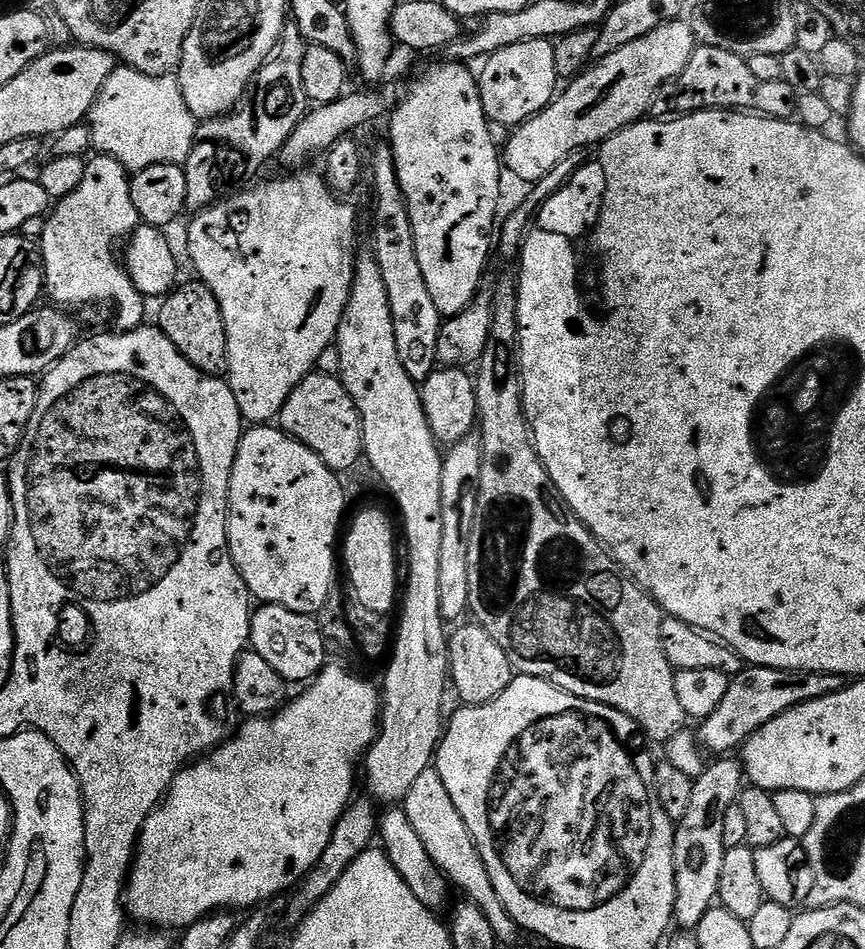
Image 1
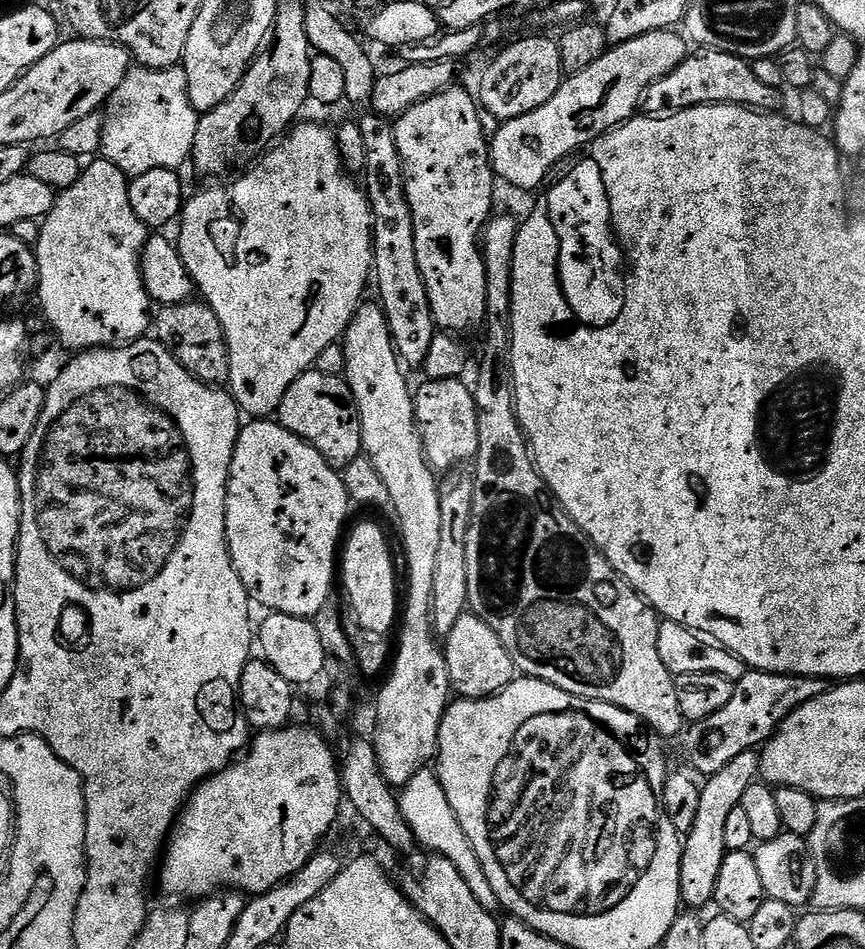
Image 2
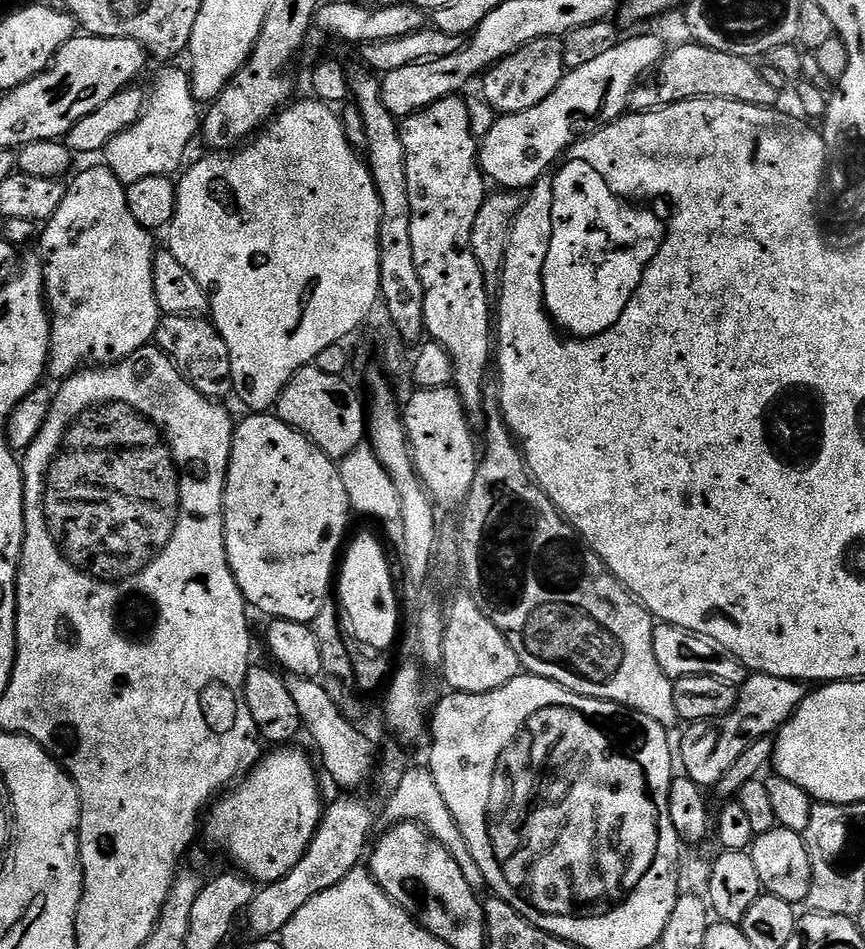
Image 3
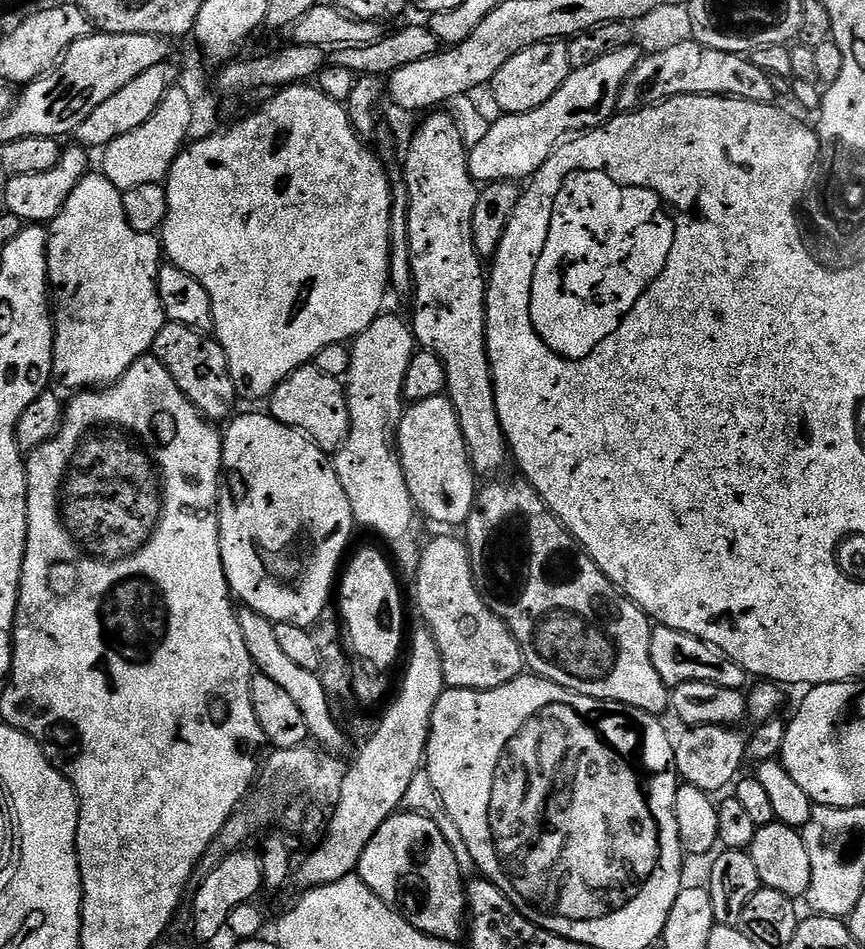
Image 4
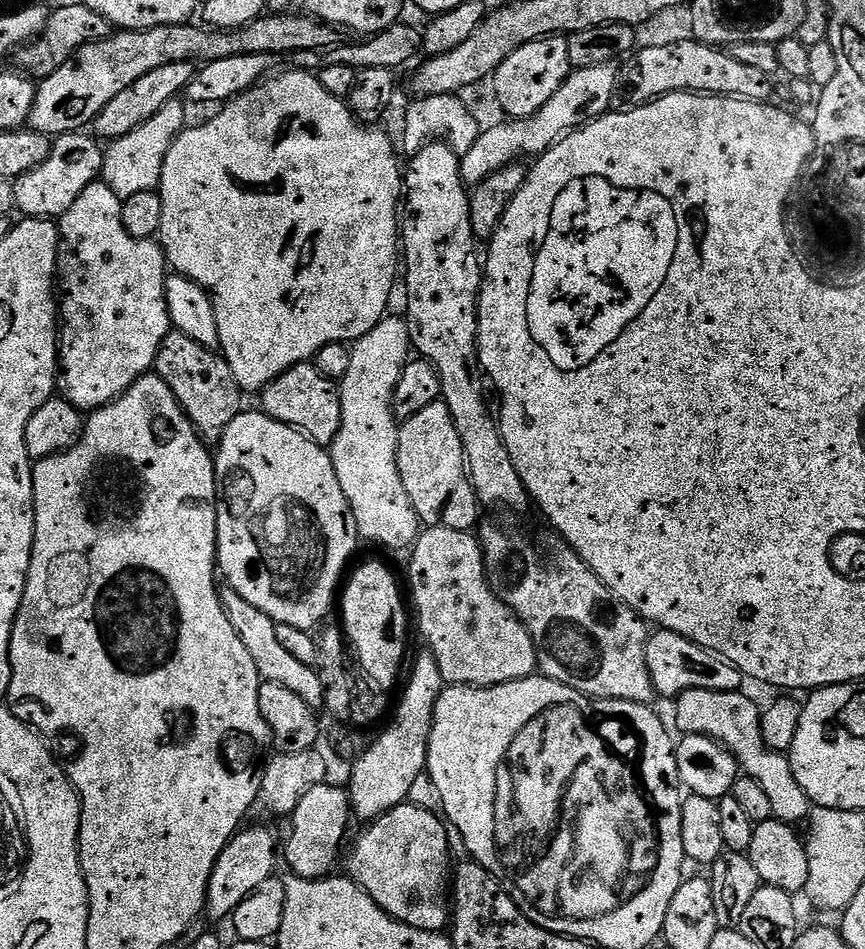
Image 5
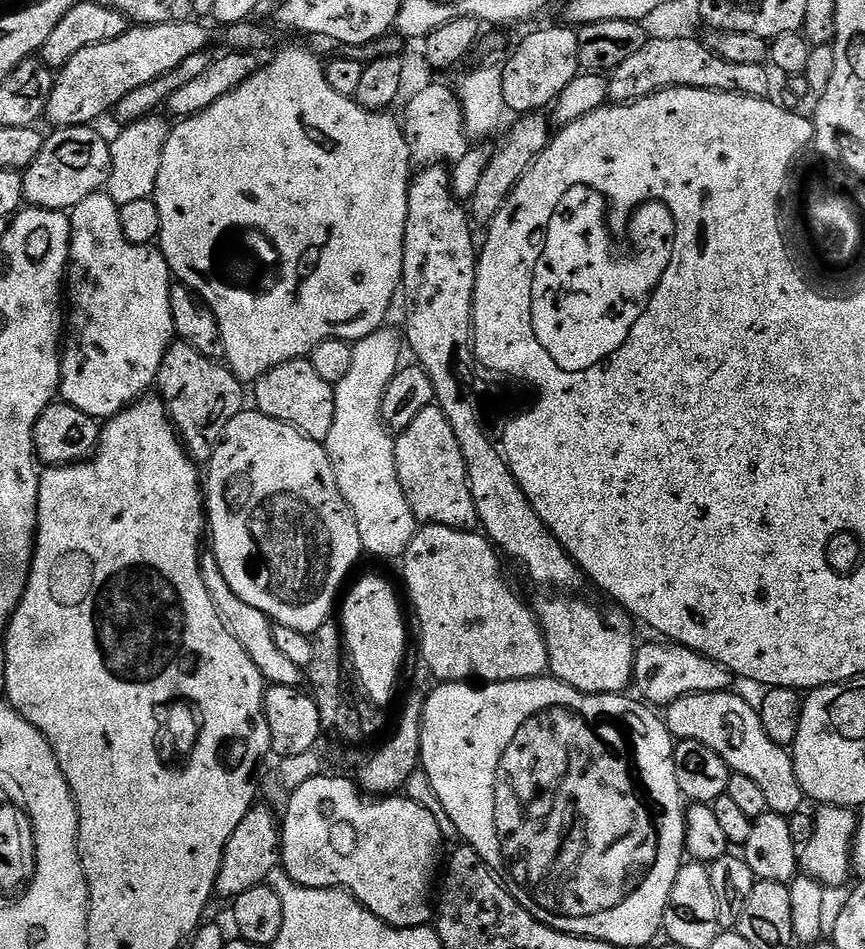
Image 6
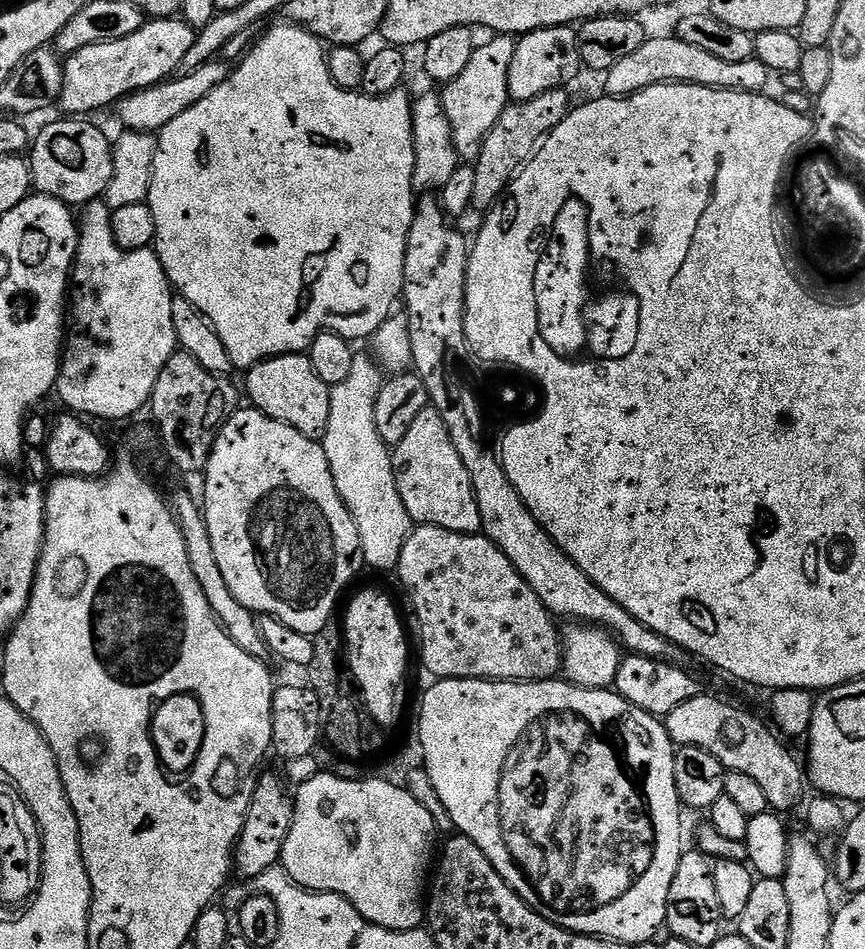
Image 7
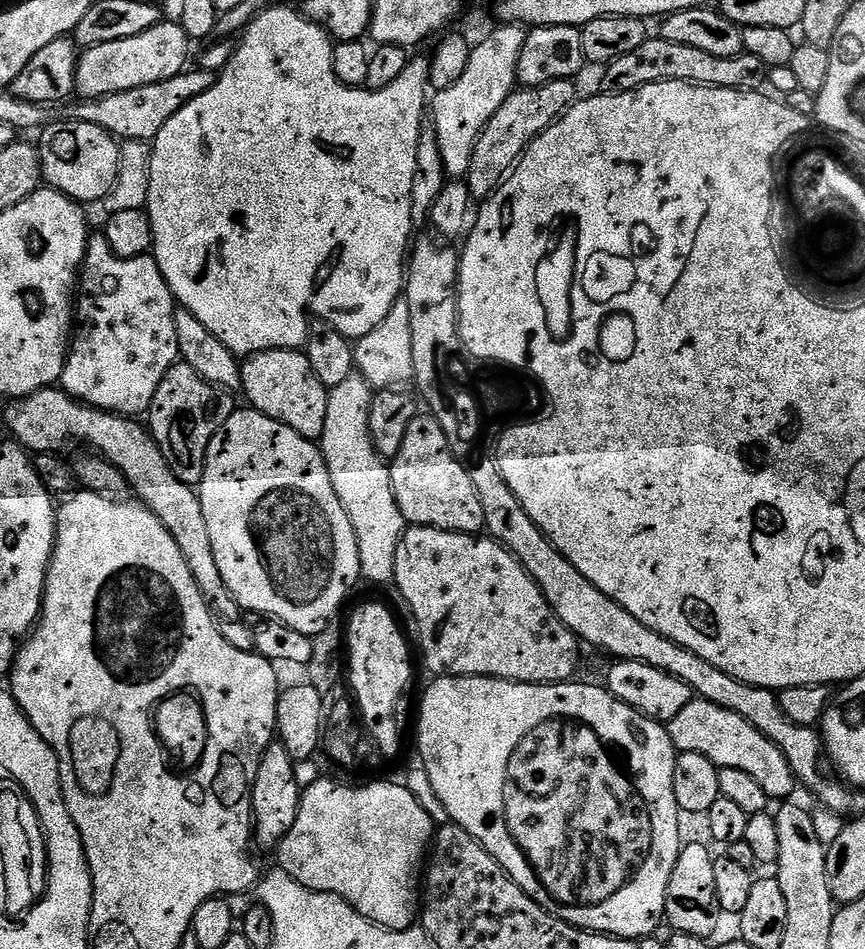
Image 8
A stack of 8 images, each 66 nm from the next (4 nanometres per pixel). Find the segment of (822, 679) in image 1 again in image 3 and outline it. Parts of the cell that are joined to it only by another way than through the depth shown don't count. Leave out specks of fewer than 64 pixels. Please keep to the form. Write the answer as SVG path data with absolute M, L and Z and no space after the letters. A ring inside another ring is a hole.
M761 672L749 675L748 679L739 685L736 693L736 704L725 716L698 720L685 727L688 729L685 730L680 744L678 740L678 764L679 767L680 764L684 767L681 768L683 775L689 776L695 784L699 784L705 790L719 784L722 774L726 774L726 770L730 770L730 766L734 766L734 762L738 762L738 757L746 750L750 750L750 746L754 746L754 742L779 732L780 727L796 713L796 708L802 703L805 695L805 685L799 680L774 678L770 674L762 674Z

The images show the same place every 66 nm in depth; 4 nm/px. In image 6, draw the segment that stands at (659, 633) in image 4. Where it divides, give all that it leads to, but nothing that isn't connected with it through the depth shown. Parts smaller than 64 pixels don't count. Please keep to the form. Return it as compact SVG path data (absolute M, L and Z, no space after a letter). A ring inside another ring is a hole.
M659 642L660 644L641 643L636 650L634 658L634 674L632 684L637 688L639 699L649 705L667 706L678 698L689 696L690 694L702 694L703 692L726 692L733 687L734 677L728 669L723 668L716 660L703 656L700 652L695 652L689 648L683 648L681 644L671 642Z

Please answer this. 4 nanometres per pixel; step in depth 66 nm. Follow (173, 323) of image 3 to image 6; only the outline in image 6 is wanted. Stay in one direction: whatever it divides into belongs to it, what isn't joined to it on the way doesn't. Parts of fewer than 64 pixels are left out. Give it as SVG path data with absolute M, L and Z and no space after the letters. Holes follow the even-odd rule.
M174 342L166 350L166 354L162 358L162 366L156 375L156 384L158 389L160 388L159 399L165 410L168 411L172 423L176 425L177 433L184 447L187 448L189 456L196 461L197 465L207 465L208 461L212 459L214 450L220 445L220 439L224 437L226 426L230 426L230 422L239 412L245 411L245 385L232 373L232 369L221 361L206 358L202 354L198 354L198 350L194 350L194 346L183 342Z

